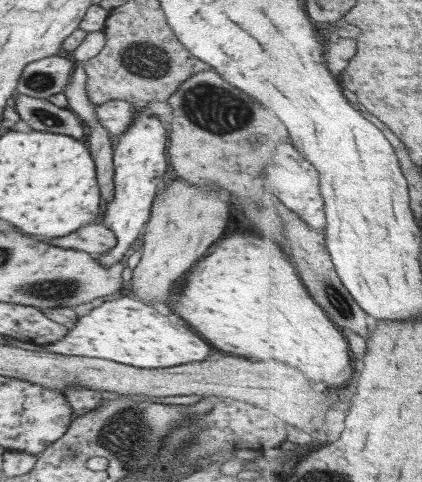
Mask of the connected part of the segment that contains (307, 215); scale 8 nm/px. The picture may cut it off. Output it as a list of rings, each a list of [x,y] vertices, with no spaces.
[[[282,143],[278,147],[276,155],[276,169],[272,171],[272,163],[266,163],[266,171],[262,171],[262,187],[266,187],[266,193],[272,193],[272,187],[276,189],[275,193],[282,199],[282,203],[296,211],[304,221],[312,225],[312,229],[323,231],[327,228],[327,213],[325,210],[324,197],[321,190],[320,172],[312,163],[306,159],[299,151],[296,151],[292,145]]]

